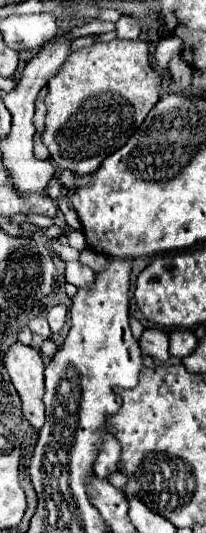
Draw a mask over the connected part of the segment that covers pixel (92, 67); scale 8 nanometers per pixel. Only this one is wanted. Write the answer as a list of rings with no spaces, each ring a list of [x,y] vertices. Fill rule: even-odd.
[[[140,39],[136,41],[108,41],[108,43],[94,43],[90,47],[82,47],[74,51],[70,59],[62,65],[58,75],[48,79],[48,95],[44,99],[48,107],[46,115],[46,129],[42,133],[42,143],[50,151],[50,159],[58,169],[70,169],[78,175],[94,173],[100,163],[118,151],[128,137],[142,125],[150,109],[160,99],[160,85],[162,79],[148,63],[148,45]]]

